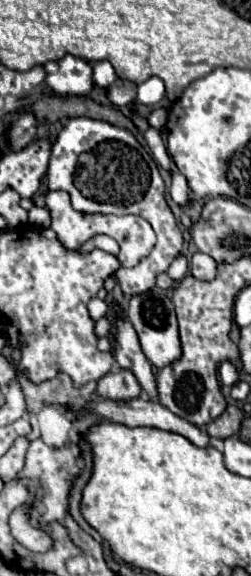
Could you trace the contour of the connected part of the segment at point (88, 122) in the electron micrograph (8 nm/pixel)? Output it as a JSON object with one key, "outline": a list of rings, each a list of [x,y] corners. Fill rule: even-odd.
{"outline":[[[87,117],[69,119],[53,143],[47,179],[49,189],[69,193],[73,209],[79,213],[139,215],[153,227],[157,243],[151,253],[135,267],[121,267],[113,273],[125,295],[139,295],[153,289],[155,277],[167,271],[171,261],[181,253],[183,237],[167,205],[165,183],[155,167],[155,161],[131,131]]]}

